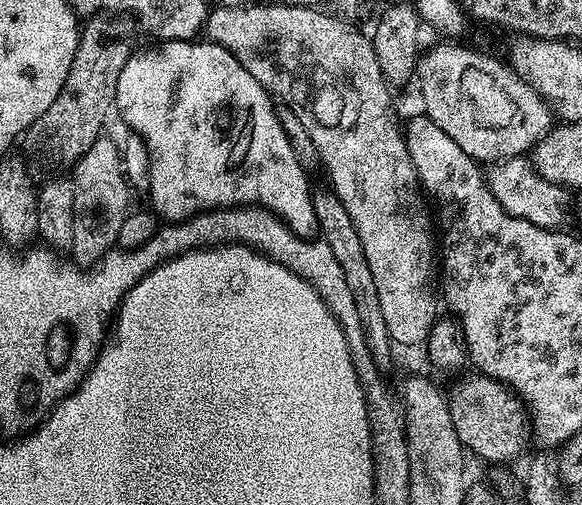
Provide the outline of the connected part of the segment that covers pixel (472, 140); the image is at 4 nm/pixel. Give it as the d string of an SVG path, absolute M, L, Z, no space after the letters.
M434 45L427 53L425 50L418 58L416 85L422 88L424 113L460 145L461 151L479 163L495 163L529 154L556 124L553 108L505 60L497 61L464 45Z

